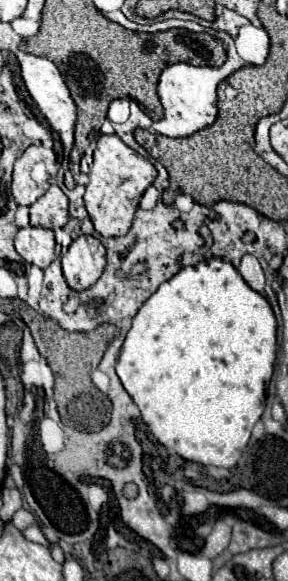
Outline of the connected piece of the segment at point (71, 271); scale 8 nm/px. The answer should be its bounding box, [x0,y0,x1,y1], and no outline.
[62,236,106,290]

